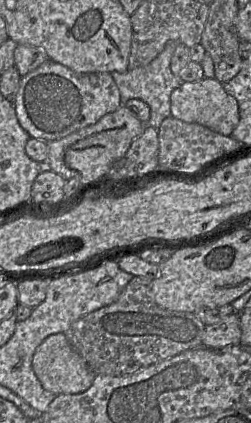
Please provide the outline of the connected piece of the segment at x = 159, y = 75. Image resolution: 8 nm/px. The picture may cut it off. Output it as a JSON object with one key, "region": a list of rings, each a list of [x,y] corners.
{"region":[[[169,42],[163,51],[145,66],[129,70],[124,73],[112,72],[111,75],[120,91],[121,105],[130,99],[140,99],[150,107],[150,119],[147,126],[158,129],[162,122],[171,116],[170,96],[182,83],[179,76],[175,76],[170,69],[170,62],[178,43]]]}

